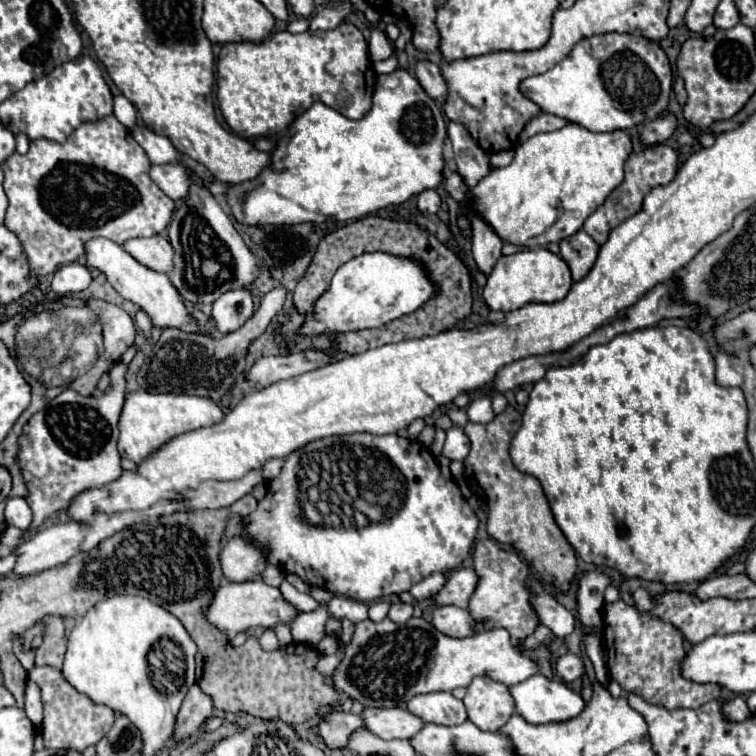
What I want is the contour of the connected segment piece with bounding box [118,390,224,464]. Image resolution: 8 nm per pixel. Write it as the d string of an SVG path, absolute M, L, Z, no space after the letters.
M132 392L126 396L122 418L120 418L120 442L118 450L124 458L142 464L150 452L158 452L162 444L174 440L174 436L182 436L182 432L192 432L198 428L208 428L210 424L218 424L224 412L218 404L198 396L186 394L148 394L148 392Z

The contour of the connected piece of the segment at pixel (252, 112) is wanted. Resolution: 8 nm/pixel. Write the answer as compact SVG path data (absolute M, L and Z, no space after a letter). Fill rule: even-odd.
M342 22L334 30L326 32L278 32L262 44L240 42L240 44L224 44L218 54L218 104L226 124L242 138L276 138L288 130L292 120L300 116L314 102L322 102L336 112L344 114L350 120L360 120L372 106L372 92L376 84L376 72L372 68L372 60L368 56L368 42L362 32L350 24Z

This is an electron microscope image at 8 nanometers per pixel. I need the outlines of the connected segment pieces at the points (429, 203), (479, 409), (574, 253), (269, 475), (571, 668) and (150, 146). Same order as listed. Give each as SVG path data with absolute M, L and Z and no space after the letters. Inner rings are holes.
M424 190L418 194L418 208L424 214L436 214L440 210L440 196L436 190Z
M476 398L468 404L466 408L468 412L468 418L470 422L478 422L478 424L486 424L494 418L494 412L492 412L492 400L490 398Z
M578 230L576 234L572 234L560 242L560 254L566 260L574 280L580 280L588 274L588 270L596 262L598 250L600 250L600 246L584 230Z
M278 458L278 460L268 460L268 462L260 468L264 482L276 478L276 476L280 474L280 470L282 470L282 464L284 464L284 460L280 460L280 458Z
M564 654L556 660L556 674L562 682L572 682L584 674L584 664L574 654Z
M138 126L132 134L136 138L136 142L146 150L150 162L164 162L164 164L184 164L180 152L174 148L174 144L170 144L170 140L166 136L158 136L152 130Z

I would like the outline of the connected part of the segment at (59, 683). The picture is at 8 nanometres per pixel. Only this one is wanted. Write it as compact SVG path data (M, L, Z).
M34 666L30 672L30 680L34 680L42 690L42 702L44 702L42 736L46 748L56 748L56 750L74 748L78 752L84 752L88 746L98 744L98 740L106 736L106 732L114 722L114 712L108 706L94 704L88 700L88 696L76 692L58 668Z

